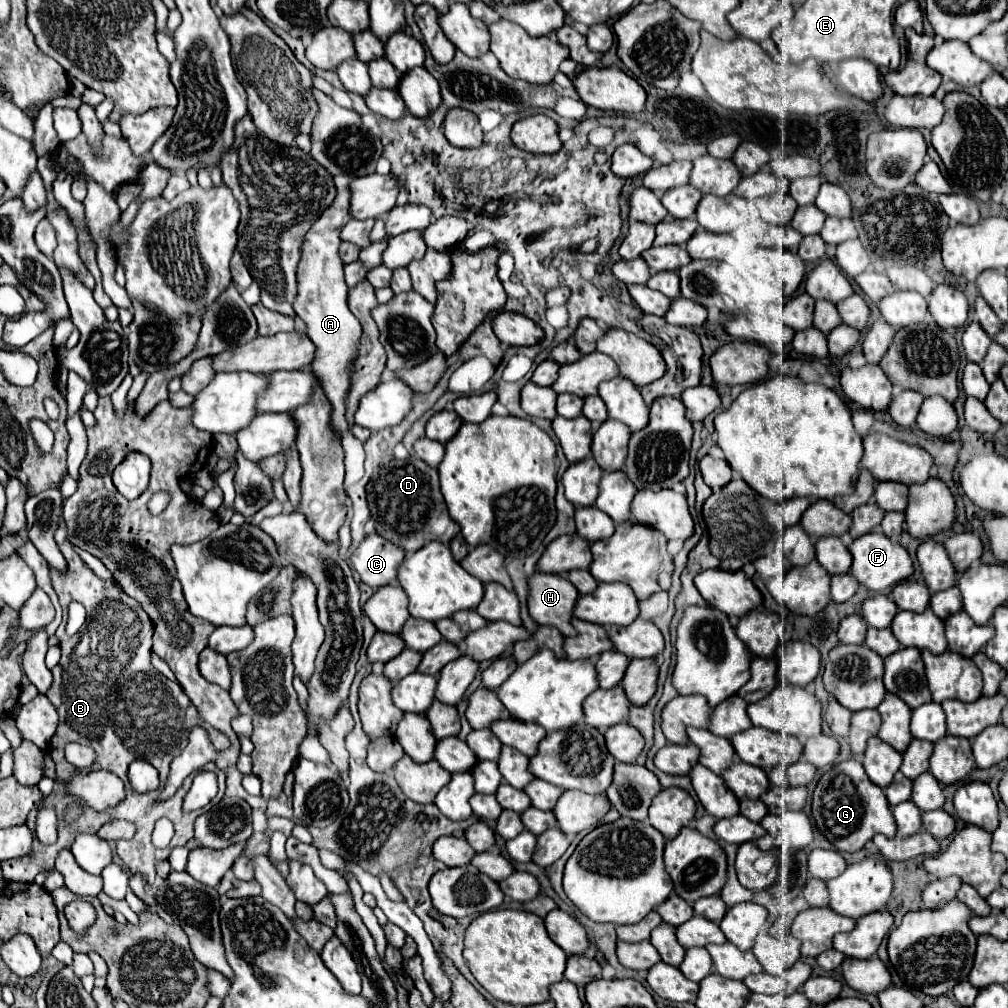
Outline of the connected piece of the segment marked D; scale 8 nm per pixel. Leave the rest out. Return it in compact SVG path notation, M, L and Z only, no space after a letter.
M407 457L403 461L391 459L389 465L379 469L367 483L367 503L377 533L405 551L417 551L433 539L449 543L459 531L459 525L449 517L439 491L437 469L423 463L419 457Z

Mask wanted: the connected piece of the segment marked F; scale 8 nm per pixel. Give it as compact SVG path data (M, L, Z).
M881 531L857 537L849 545L849 551L853 555L851 575L871 591L885 591L885 589L897 585L899 581L911 577L911 573L913 573L913 563L909 559L909 553L899 543L893 543L889 537L885 537Z

